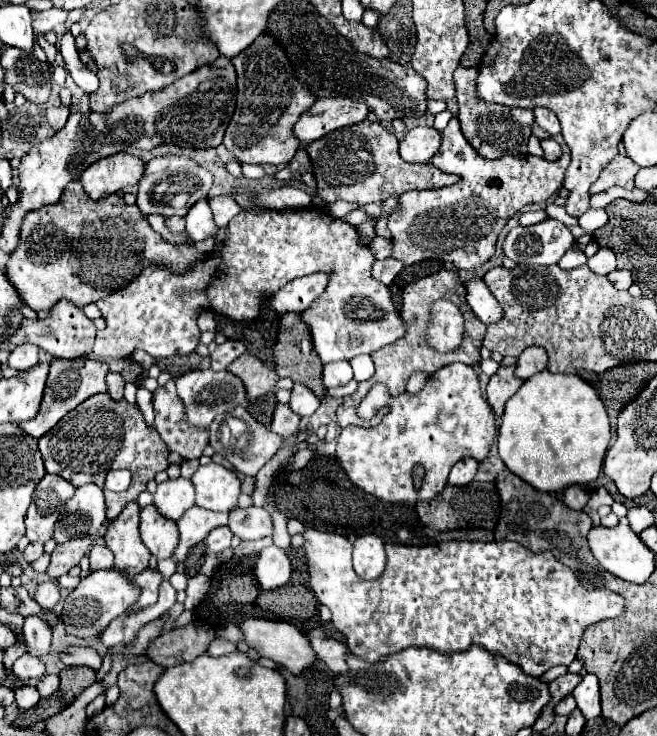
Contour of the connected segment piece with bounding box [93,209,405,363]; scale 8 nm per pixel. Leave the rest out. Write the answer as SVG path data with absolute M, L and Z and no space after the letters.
M285 209L285 211L271 211L269 215L253 215L241 213L231 219L227 227L227 243L219 253L211 253L207 259L197 263L187 273L171 273L161 267L147 267L135 281L131 281L121 291L109 295L107 299L97 301L107 327L97 331L93 353L99 359L117 359L117 357L131 357L135 349L149 353L151 357L171 357L171 355L187 355L193 353L199 345L199 327L197 327L197 313L203 309L213 309L229 319L235 321L249 321L259 315L263 297L281 289L295 277L303 277L315 271L329 271L333 279L329 279L327 289L323 295L303 311L303 321L311 325L313 347L323 363L353 359L361 353L373 353L389 343L395 343L403 333L403 321L399 311L393 307L391 293L383 283L377 283L371 277L373 255L367 247L357 243L357 229L341 219L331 217L327 211L321 209Z

